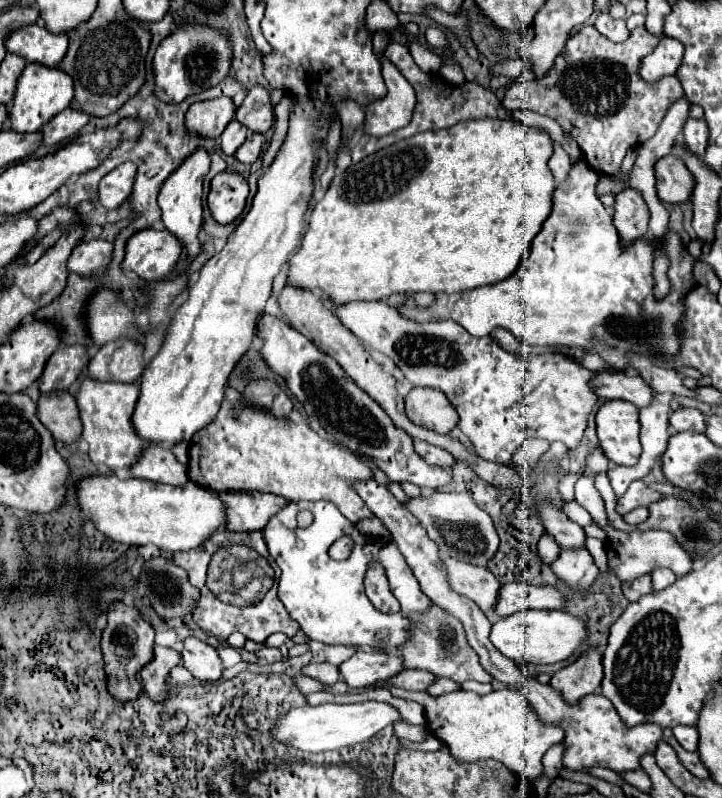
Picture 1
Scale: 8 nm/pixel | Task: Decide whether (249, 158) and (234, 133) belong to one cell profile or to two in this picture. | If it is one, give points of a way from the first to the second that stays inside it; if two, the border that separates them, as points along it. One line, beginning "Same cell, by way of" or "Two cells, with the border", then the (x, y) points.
Two cells, with the border (233, 155), (237, 148), (247, 139), (248, 131)

